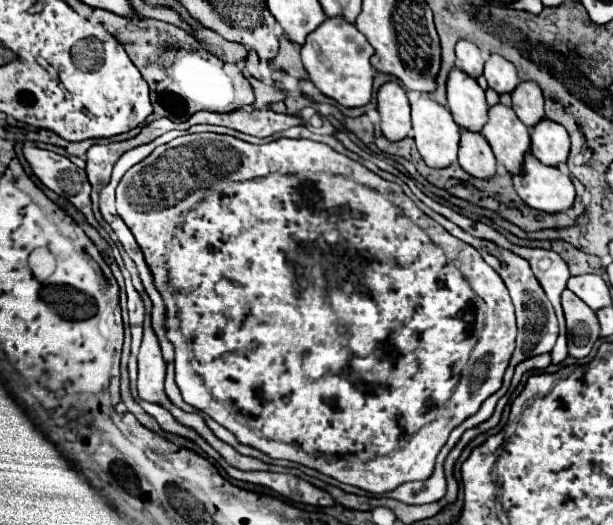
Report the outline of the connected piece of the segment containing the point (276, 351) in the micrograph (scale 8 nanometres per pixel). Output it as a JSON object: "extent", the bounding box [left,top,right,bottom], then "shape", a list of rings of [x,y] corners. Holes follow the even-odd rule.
{"extent":[116,135,516,495],"shape":[[[186,135],[178,137],[166,145],[156,147],[152,151],[152,155],[148,155],[144,161],[140,161],[138,165],[134,165],[132,169],[126,171],[126,175],[120,179],[120,183],[116,187],[116,209],[118,209],[118,215],[122,217],[122,221],[132,231],[136,243],[140,245],[140,249],[144,253],[144,261],[148,263],[150,273],[154,277],[154,285],[164,299],[166,337],[174,345],[174,351],[176,351],[176,385],[178,385],[184,401],[188,405],[196,407],[198,411],[210,415],[216,423],[220,423],[228,431],[232,431],[234,437],[242,445],[260,449],[268,457],[288,459],[288,461],[300,463],[300,465],[316,469],[318,473],[328,475],[340,483],[354,485],[354,487],[368,491],[368,493],[374,493],[374,495],[390,493],[406,481],[426,481],[434,473],[436,455],[444,447],[452,429],[458,427],[468,417],[472,417],[474,413],[478,413],[480,405],[502,387],[504,371],[506,371],[510,357],[514,353],[514,339],[516,339],[514,305],[512,305],[512,299],[508,295],[508,289],[506,289],[502,277],[480,257],[480,253],[476,249],[472,249],[470,245],[462,243],[460,239],[452,237],[434,219],[426,217],[402,193],[400,185],[380,179],[378,175],[368,171],[358,161],[352,161],[346,155],[336,153],[326,145],[322,147],[322,143],[316,143],[320,147],[316,147],[316,153],[312,147],[312,153],[310,153],[310,147],[308,147],[310,143],[314,145],[314,141],[302,141],[302,139],[276,139],[276,141],[264,143],[264,145],[250,145],[244,141],[244,143],[238,143],[238,149],[222,149],[222,167],[214,167],[214,181],[220,181],[220,179],[230,179],[230,181],[226,181],[226,185],[218,185],[218,189],[210,189],[210,193],[198,193],[198,197],[194,197],[194,191],[190,193],[190,189],[194,189],[194,179],[186,179]],[[446,257],[450,257],[450,261],[454,261],[458,265],[458,269],[462,271],[462,275],[466,279],[454,267],[448,265]],[[370,353],[374,353],[374,357],[376,357],[374,369],[370,369],[370,365],[366,363]]]}

